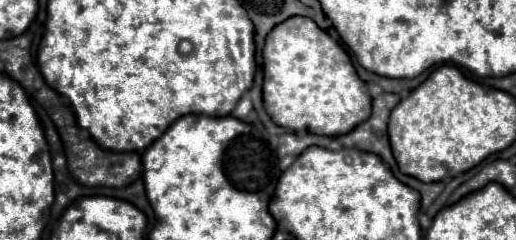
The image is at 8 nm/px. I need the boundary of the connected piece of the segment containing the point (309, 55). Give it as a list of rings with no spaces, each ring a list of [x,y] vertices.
[[[289,17],[273,27],[267,35],[267,53],[263,47],[263,101],[269,117],[291,131],[309,131],[315,135],[337,137],[353,131],[371,115],[371,97],[365,83],[355,73],[355,67],[345,49],[309,17]]]

